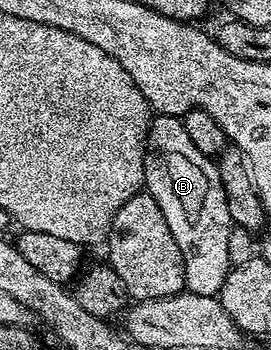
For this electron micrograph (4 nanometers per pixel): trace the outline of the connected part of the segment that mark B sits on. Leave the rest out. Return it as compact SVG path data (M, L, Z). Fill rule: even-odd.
M154 115L149 121L149 133L145 139L145 188L159 202L159 210L163 210L163 218L167 218L167 226L171 226L171 234L175 234L175 242L183 254L183 266L185 267L185 291L200 296L217 296L220 293L223 282L227 278L231 267L229 260L229 243L233 240L235 225L231 218L231 210L227 210L227 198L223 190L223 182L219 178L219 170L216 163L210 157L199 154L199 149L191 143L191 137L187 135L184 119L175 116Z

